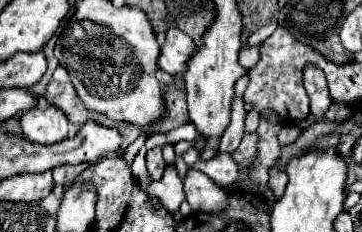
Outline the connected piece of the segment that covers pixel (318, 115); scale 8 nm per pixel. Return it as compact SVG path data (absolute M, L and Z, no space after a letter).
M308 90L308 96L310 96L310 114L314 116L316 121L324 120L324 114L332 104L328 92L310 92Z

